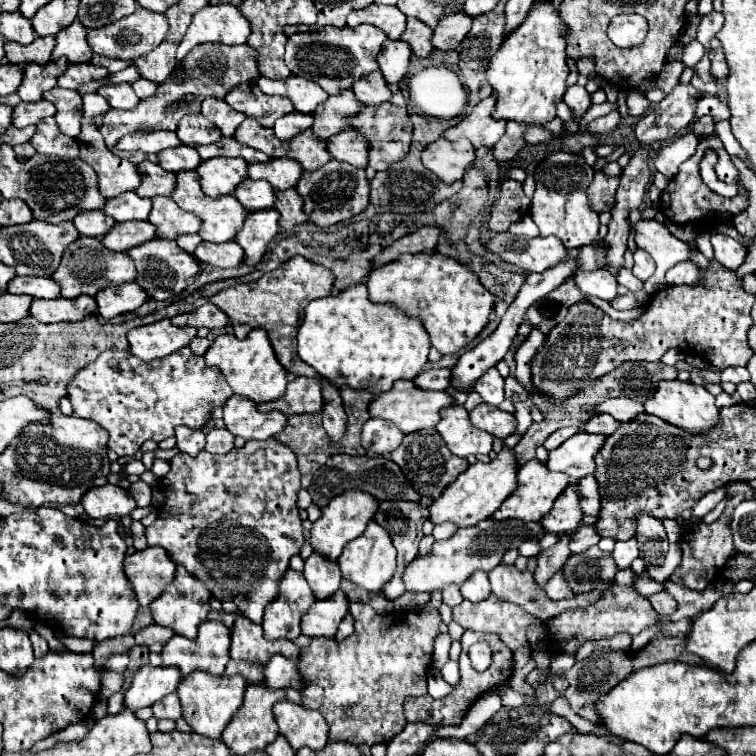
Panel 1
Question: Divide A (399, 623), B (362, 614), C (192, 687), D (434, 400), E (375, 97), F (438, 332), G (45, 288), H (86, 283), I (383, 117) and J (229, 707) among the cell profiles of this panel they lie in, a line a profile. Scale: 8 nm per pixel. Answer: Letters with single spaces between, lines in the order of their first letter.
A B
C J
D
E
F
G
H
I

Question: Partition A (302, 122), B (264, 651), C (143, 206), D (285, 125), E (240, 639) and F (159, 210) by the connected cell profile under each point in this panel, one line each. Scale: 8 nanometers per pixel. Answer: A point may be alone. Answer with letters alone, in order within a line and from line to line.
A D
B E
C
F

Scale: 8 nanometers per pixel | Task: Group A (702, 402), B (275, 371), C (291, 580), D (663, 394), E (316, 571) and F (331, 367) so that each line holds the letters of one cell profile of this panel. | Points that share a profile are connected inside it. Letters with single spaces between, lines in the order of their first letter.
A D
B
C
E
F

